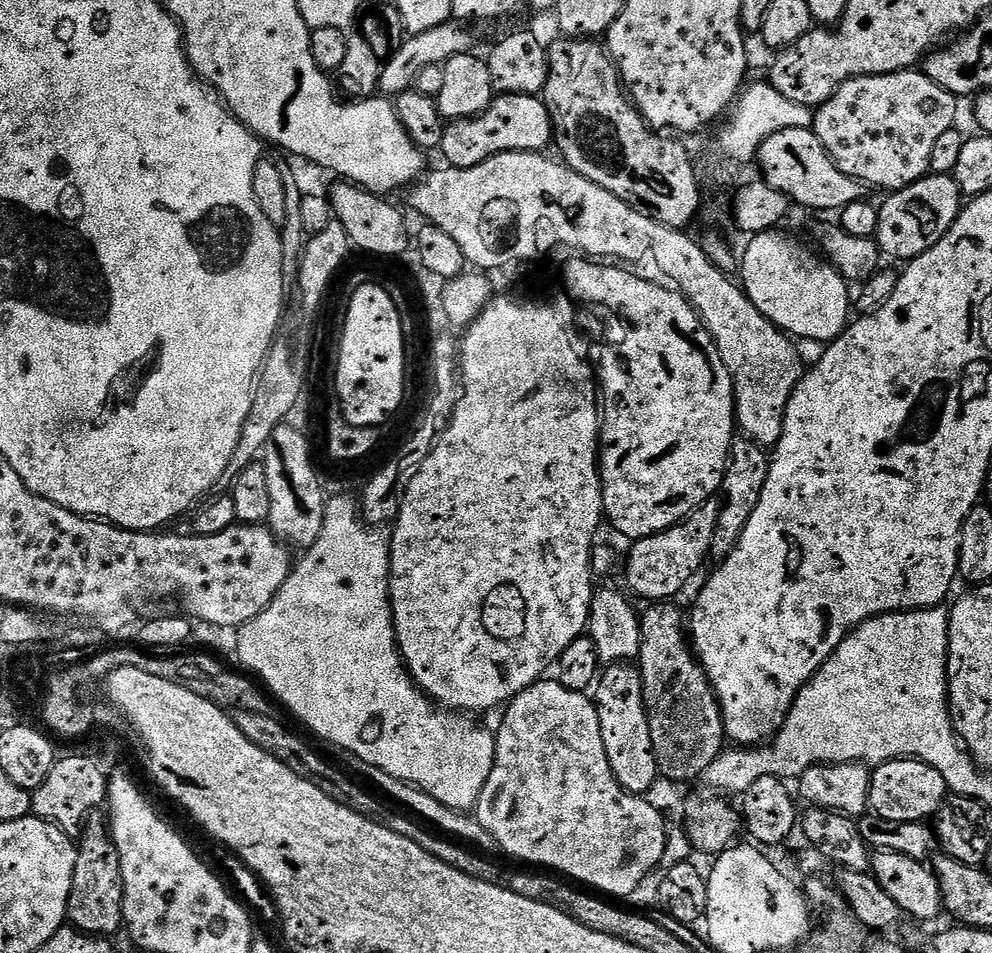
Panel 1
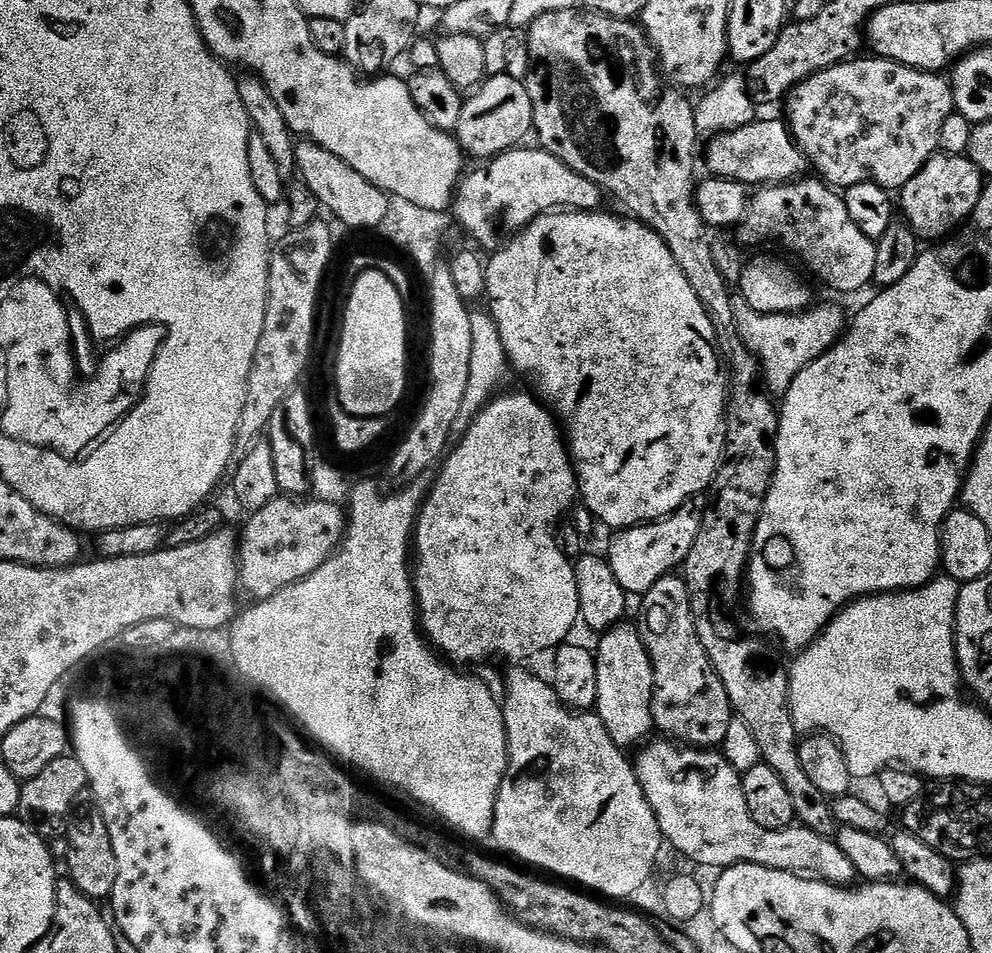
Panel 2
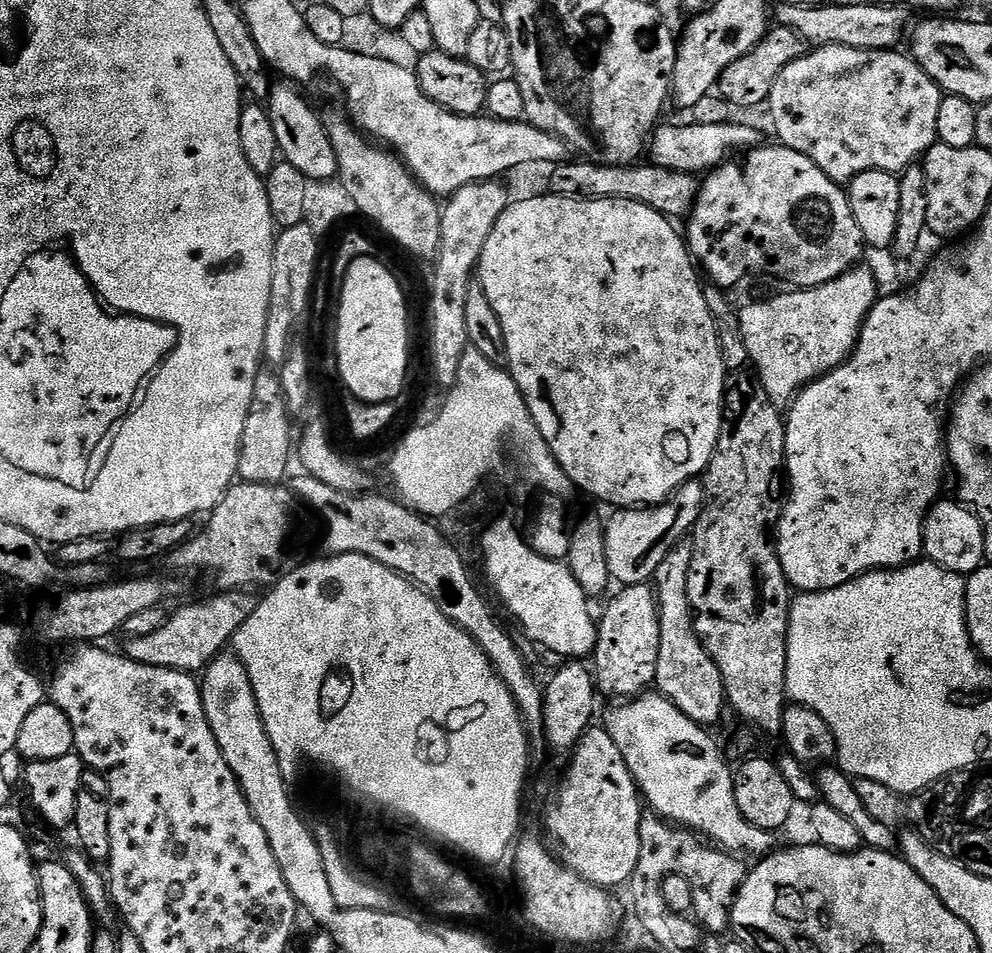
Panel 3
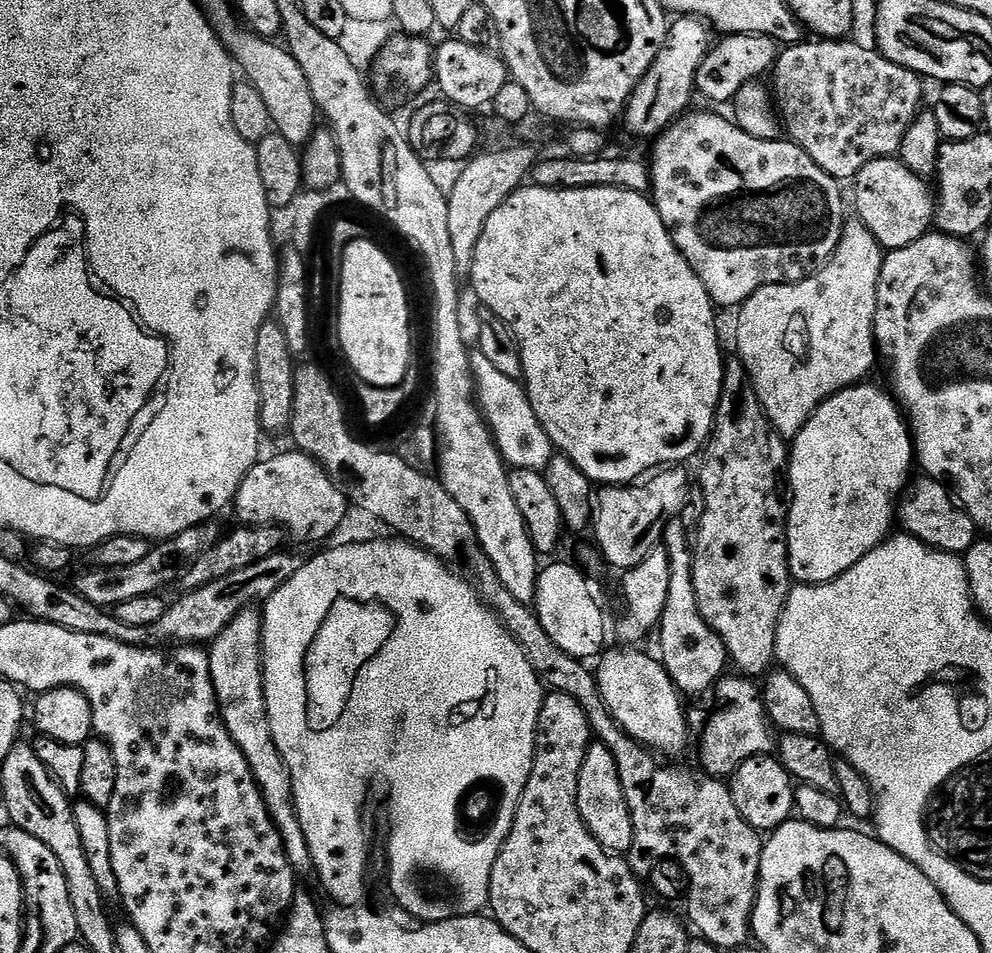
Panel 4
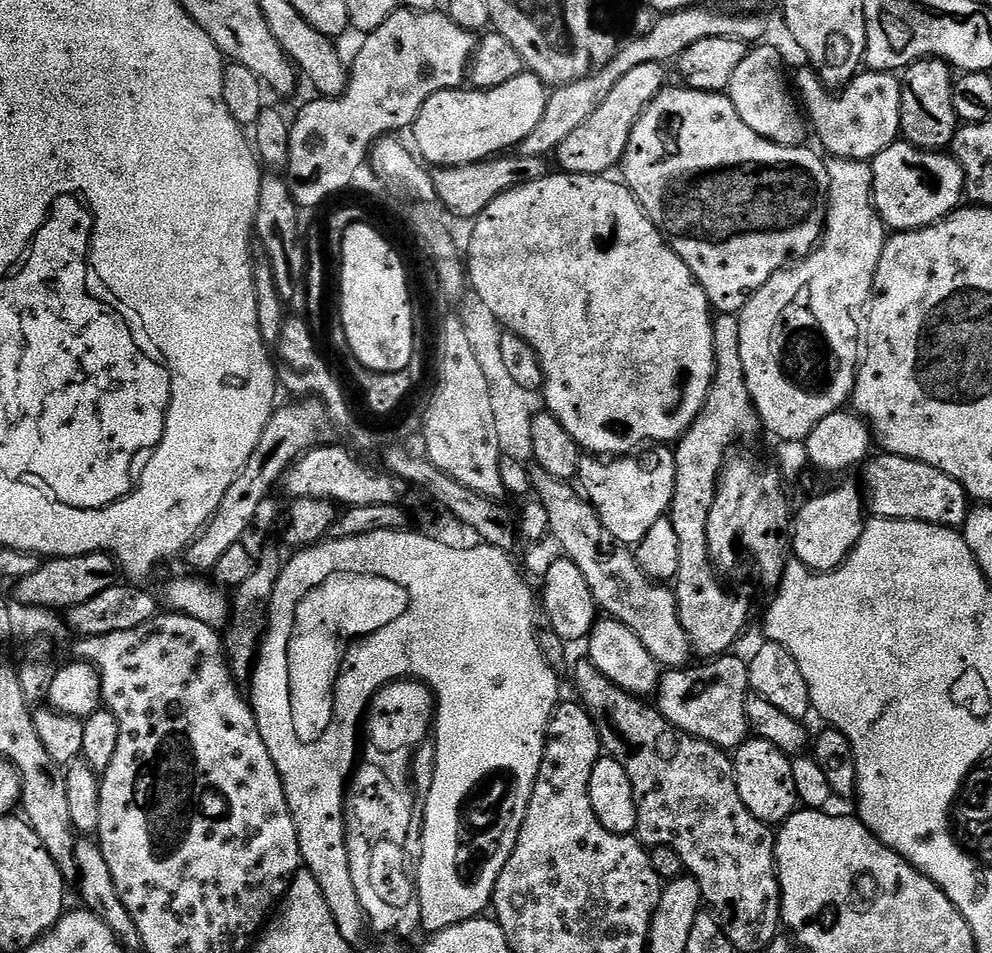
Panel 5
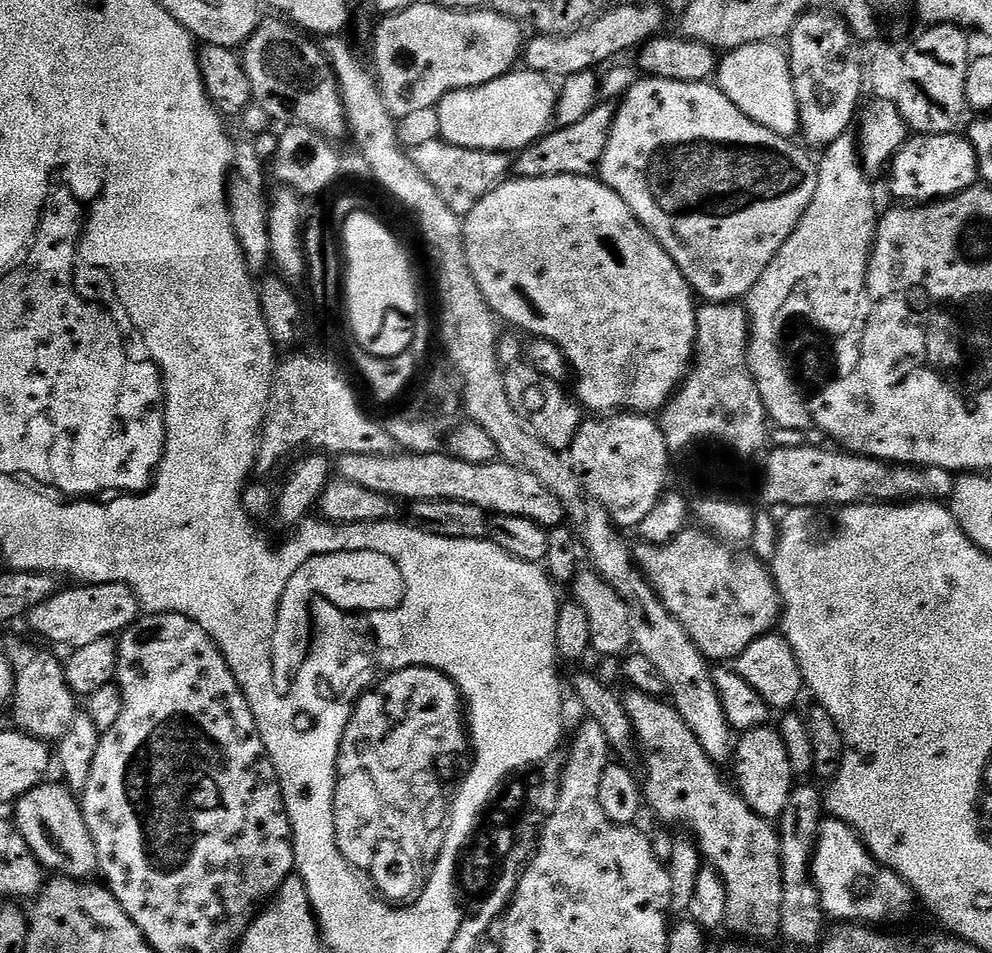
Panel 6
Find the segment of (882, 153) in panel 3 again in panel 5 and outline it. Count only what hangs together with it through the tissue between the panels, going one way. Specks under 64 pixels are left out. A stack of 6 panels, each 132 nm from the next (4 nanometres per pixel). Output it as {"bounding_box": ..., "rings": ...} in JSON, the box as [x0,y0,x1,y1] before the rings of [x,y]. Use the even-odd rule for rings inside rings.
{"bounding_box":[794,66,902,162],"rings":[[[804,66],[804,69],[797,74],[796,80],[794,76],[794,92],[802,105],[803,115],[810,125],[811,131],[812,128],[816,131],[816,136],[820,139],[821,146],[828,151],[829,157],[870,162],[878,154],[882,154],[882,150],[886,150],[891,144],[897,143],[901,139],[902,84],[897,77],[895,80],[892,76],[895,75],[891,71],[864,70],[837,92],[825,88],[811,67]]]}

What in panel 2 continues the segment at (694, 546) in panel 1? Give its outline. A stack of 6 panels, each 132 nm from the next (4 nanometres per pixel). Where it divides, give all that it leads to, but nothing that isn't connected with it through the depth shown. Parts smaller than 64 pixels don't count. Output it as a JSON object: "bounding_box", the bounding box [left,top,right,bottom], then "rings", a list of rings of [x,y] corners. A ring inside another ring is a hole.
{"bounding_box":[606,494,710,594],"rings":[[[701,494],[690,498],[676,512],[671,512],[662,520],[650,524],[638,524],[635,528],[617,531],[612,545],[606,551],[608,565],[614,570],[614,578],[629,594],[643,594],[658,582],[658,578],[675,573],[687,560],[690,550],[700,533],[704,514],[708,511],[710,500]]]}

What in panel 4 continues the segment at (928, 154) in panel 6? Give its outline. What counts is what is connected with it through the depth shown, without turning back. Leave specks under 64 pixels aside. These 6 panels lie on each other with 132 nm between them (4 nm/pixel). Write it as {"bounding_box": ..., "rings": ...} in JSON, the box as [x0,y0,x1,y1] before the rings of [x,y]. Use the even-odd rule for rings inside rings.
{"bounding_box":[855,158,936,250],"rings":[[[898,158],[875,160],[856,175],[855,215],[874,234],[881,248],[891,250],[910,246],[918,238],[928,235],[936,218],[936,196],[934,188],[925,177],[914,174]]]}

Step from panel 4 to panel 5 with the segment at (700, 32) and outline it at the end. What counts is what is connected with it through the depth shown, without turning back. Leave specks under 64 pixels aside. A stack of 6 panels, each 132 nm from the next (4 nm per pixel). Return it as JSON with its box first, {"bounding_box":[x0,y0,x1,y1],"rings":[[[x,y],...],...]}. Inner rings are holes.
{"bounding_box":[554,64,666,176],"rings":[[[643,64],[629,70],[614,86],[614,90],[606,94],[602,106],[598,106],[598,110],[594,110],[594,114],[590,114],[590,118],[586,118],[586,122],[575,128],[562,142],[562,146],[556,148],[554,159],[560,163],[559,171],[569,176],[602,176],[611,173],[611,168],[615,169],[624,158],[626,142],[630,142],[630,130],[634,130],[634,122],[638,122],[638,118],[648,109],[650,102],[654,102],[654,98],[666,86],[664,71],[666,68],[663,64]]]}

